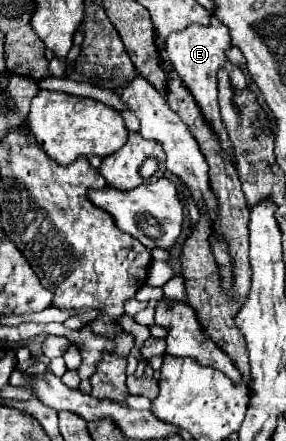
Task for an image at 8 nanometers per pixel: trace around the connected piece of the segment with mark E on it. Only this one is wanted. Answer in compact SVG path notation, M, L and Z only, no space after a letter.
M211 16L211 22L207 26L201 24L189 24L185 30L181 32L173 32L169 34L169 38L165 40L165 52L173 64L173 68L179 72L181 80L185 82L185 86L191 90L193 98L197 100L197 104L201 106L201 112L205 114L205 118L209 120L209 124L213 126L215 134L219 136L221 148L225 148L229 152L229 156L233 156L233 146L229 142L229 136L225 134L225 126L221 122L221 114L219 114L219 104L217 104L217 70L221 66L227 68L229 78L233 88L245 88L245 74L239 66L231 64L229 58L225 56L225 50L231 48L231 38L229 38L229 30L215 18Z

